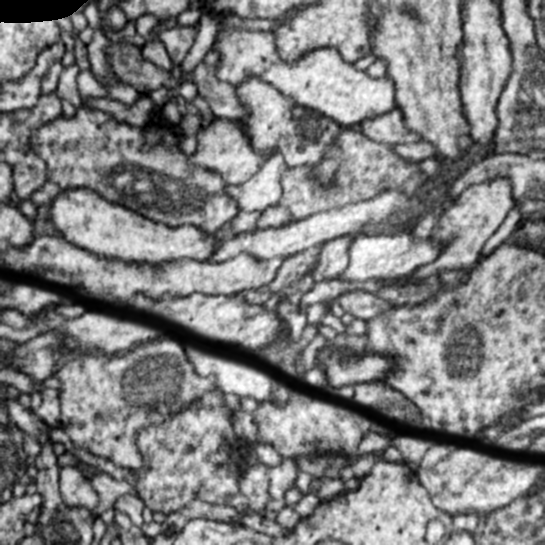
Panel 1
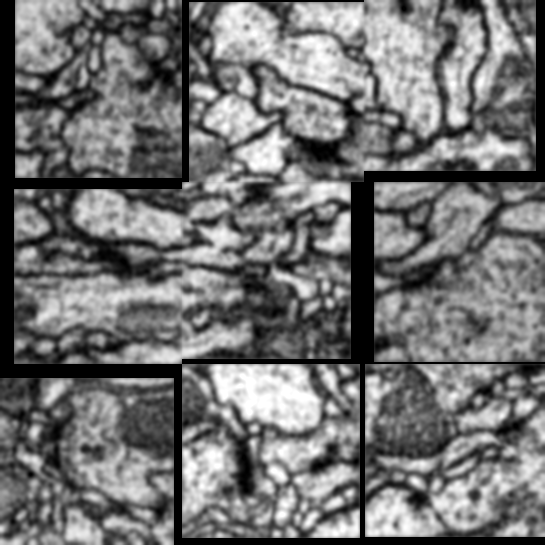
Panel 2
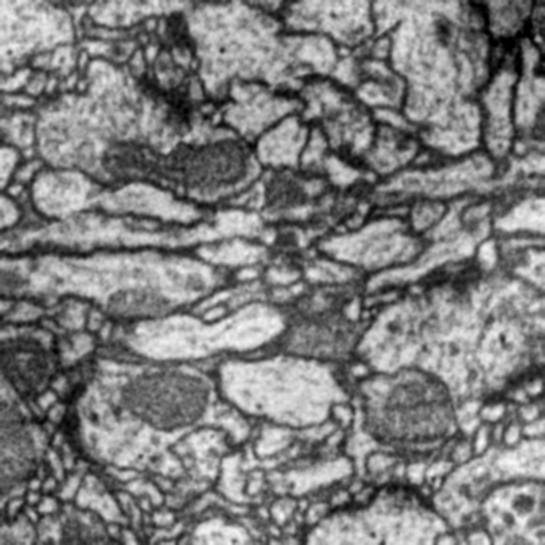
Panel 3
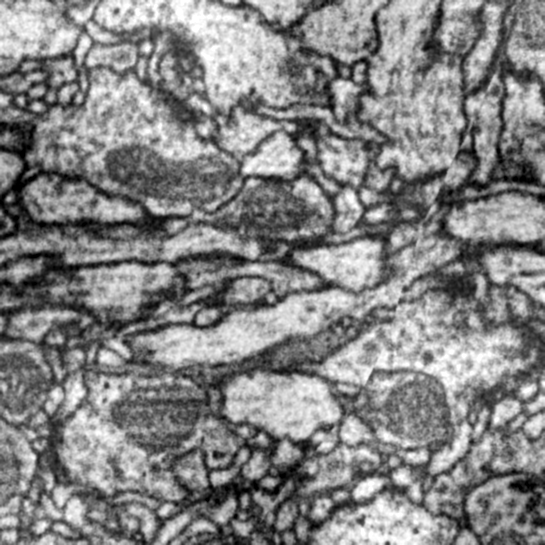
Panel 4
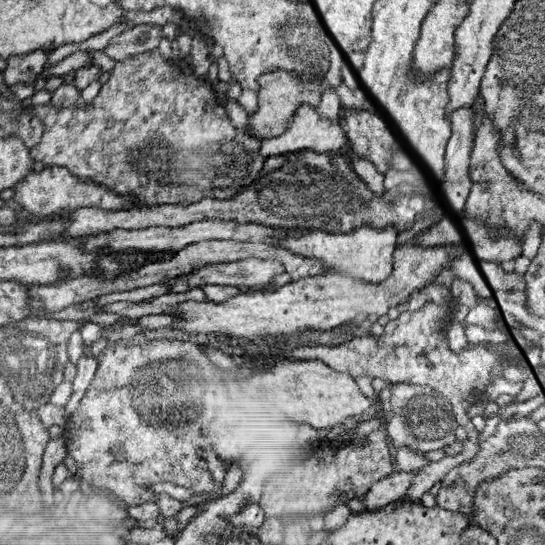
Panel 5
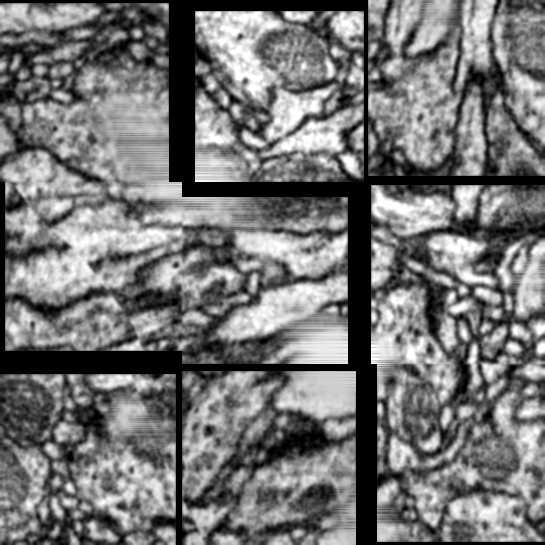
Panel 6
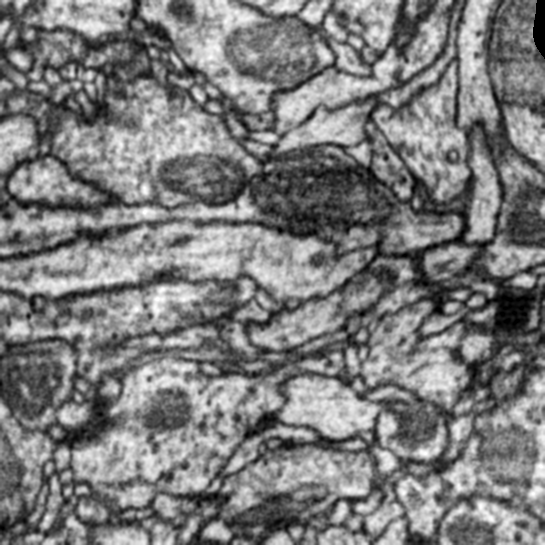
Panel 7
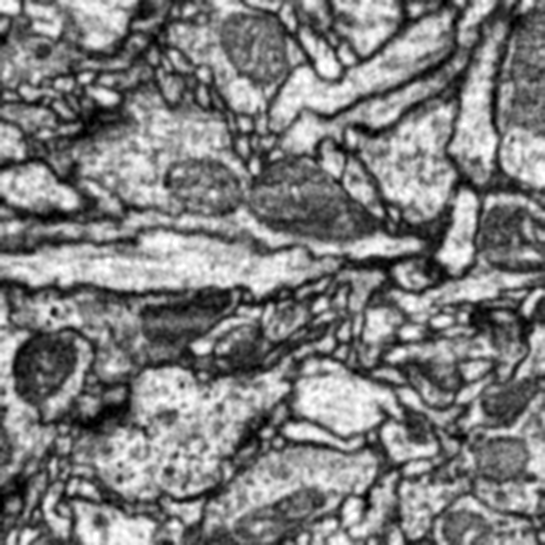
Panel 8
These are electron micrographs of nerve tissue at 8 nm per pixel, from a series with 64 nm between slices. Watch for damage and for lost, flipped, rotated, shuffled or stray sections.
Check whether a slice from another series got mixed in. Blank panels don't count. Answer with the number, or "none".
none

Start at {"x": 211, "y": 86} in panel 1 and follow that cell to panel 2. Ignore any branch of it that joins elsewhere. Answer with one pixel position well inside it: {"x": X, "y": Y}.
{"x": 228, "y": 78}

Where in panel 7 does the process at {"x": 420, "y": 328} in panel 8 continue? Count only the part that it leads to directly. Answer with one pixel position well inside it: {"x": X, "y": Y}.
{"x": 436, "y": 323}

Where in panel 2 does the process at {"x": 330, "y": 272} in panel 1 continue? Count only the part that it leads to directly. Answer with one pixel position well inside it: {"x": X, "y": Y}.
{"x": 323, "y": 215}

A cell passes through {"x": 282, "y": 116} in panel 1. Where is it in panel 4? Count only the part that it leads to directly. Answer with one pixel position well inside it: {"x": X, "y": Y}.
{"x": 346, "y": 161}

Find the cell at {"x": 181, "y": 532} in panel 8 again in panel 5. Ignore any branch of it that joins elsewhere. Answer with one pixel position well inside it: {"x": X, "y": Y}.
{"x": 140, "y": 539}

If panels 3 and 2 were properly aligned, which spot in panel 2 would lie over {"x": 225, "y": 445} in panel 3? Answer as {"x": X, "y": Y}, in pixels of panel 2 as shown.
{"x": 226, "y": 455}

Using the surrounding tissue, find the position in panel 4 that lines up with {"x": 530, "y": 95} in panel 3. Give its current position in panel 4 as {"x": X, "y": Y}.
{"x": 518, "y": 84}

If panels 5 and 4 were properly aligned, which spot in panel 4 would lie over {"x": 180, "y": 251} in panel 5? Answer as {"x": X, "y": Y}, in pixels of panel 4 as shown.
{"x": 173, "y": 269}

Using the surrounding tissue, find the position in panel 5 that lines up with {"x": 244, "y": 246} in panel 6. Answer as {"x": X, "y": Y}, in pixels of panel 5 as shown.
{"x": 272, "y": 243}

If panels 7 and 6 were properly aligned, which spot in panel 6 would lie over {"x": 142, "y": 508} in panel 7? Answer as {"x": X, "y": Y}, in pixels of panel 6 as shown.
{"x": 148, "y": 534}

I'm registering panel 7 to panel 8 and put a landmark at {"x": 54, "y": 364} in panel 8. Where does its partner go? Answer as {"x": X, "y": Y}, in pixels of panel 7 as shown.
{"x": 43, "y": 376}

